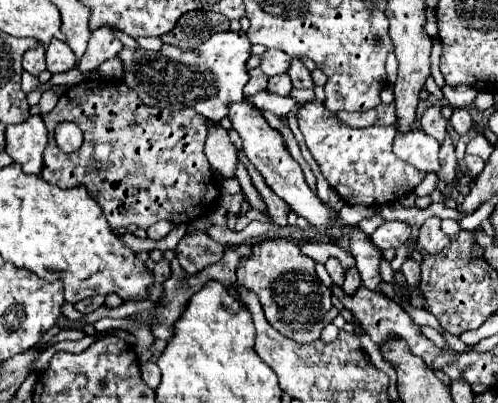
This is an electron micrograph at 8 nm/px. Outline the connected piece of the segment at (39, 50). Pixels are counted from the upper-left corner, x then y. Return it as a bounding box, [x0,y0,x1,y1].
[23,46,45,76]

